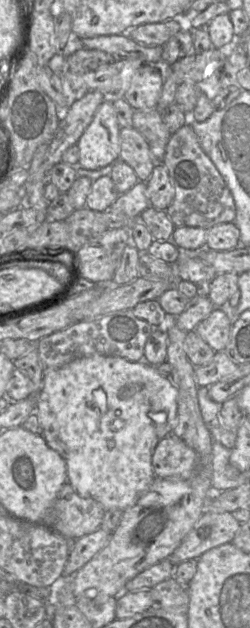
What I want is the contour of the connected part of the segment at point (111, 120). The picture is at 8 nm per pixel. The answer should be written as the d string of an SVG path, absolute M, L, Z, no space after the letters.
M106 97L77 142L78 165L87 170L98 170L119 160L120 129L113 99Z

